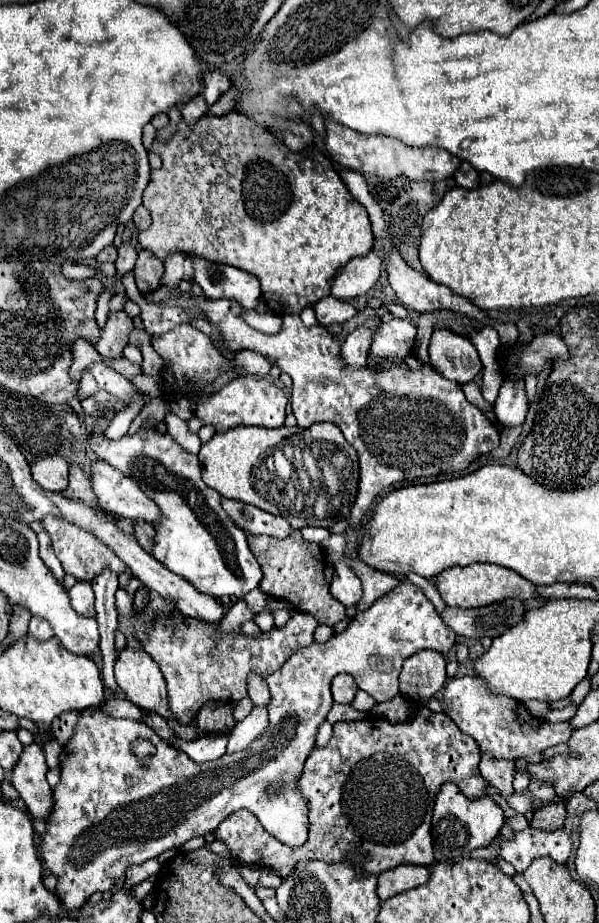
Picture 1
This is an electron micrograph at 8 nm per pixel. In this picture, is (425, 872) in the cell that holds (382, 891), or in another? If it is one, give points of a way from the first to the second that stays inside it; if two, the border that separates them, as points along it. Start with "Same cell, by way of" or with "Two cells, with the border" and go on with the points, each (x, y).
Same cell, by way of (388, 876)

